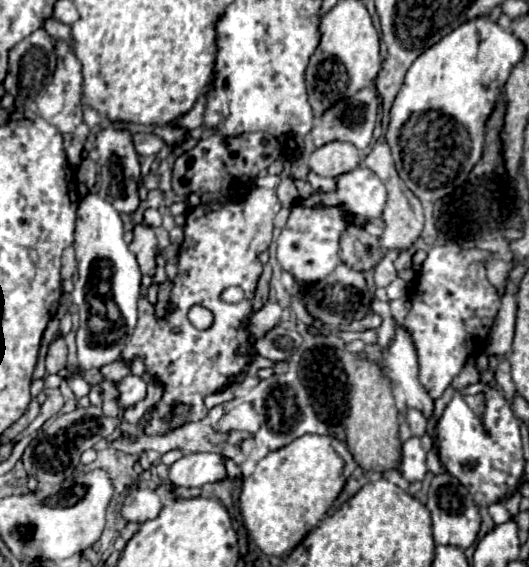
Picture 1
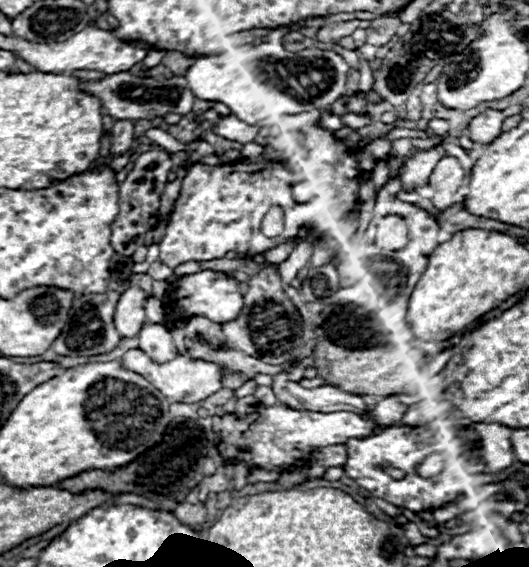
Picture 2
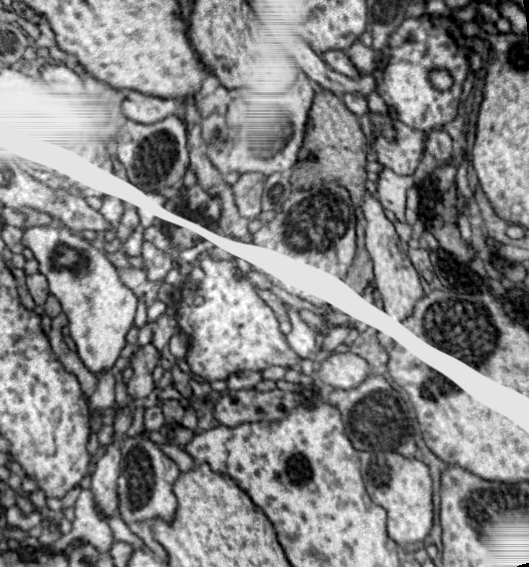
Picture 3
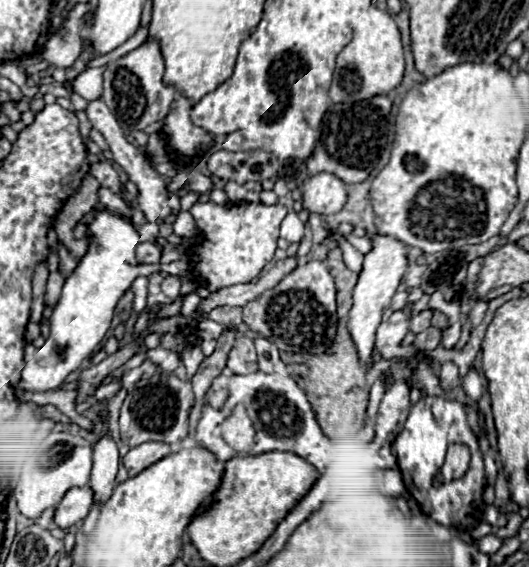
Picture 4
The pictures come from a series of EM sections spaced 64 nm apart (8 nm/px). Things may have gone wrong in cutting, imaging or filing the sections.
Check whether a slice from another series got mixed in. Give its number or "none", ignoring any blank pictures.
none

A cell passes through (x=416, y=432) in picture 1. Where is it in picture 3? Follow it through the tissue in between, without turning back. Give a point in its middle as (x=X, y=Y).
(x=357, y=104)

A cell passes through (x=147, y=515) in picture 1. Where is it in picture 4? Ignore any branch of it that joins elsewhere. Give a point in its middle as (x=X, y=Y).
(x=74, y=507)

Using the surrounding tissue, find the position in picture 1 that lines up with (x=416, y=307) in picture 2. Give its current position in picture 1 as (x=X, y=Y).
(x=316, y=444)

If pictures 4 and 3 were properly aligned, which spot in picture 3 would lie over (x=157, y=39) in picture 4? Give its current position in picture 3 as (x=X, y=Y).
(x=178, y=535)

